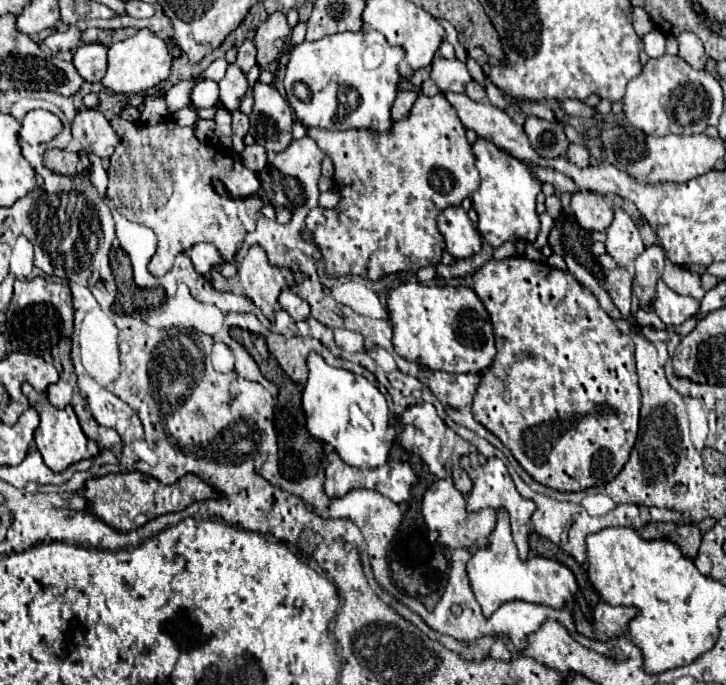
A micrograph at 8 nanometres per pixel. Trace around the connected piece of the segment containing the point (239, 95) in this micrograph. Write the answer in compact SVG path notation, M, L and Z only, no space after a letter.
M229 64L225 78L219 82L219 92L221 92L221 102L225 104L227 110L237 110L241 100L247 94L247 76L237 68L237 64Z

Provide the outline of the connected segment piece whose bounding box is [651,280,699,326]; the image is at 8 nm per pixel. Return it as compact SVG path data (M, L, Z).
M657 280L655 288L655 300L651 304L651 310L667 324L667 326L679 326L687 318L695 316L699 312L699 302L689 296L677 296L663 280Z

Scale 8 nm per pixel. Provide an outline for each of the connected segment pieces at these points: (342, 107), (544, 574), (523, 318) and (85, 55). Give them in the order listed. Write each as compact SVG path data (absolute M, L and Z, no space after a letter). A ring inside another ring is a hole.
M341 32L333 36L325 36L315 42L301 42L293 48L291 58L287 62L285 72L285 90L287 100L297 116L297 120L305 128L327 128L327 130L373 130L379 134L389 134L393 128L391 106L399 94L401 74L397 70L399 62L405 58L401 46L391 46L381 32ZM303 82L309 88L309 98L299 100L293 94L293 84Z
M505 508L497 510L497 526L489 536L489 546L479 548L471 556L467 564L467 574L473 586L475 598L481 604L485 616L491 616L501 604L511 600L525 600L533 604L547 604L553 608L561 608L577 592L577 582L573 572L567 566L559 564L557 560L549 560L541 556L531 556L525 562L519 560L515 542L511 538L509 514L505 512Z
M509 256L503 260L489 260L485 266L481 266L473 274L473 290L481 298L483 306L487 308L491 322L493 322L493 332L495 332L495 346L497 354L493 364L483 372L481 384L475 392L473 398L473 418L483 424L489 432L493 432L515 456L515 460L531 474L533 480L541 482L543 486L549 486L553 490L561 492L579 492L585 488L595 488L601 484L607 484L621 472L625 462L629 460L629 452L635 444L637 438L637 424L639 424L639 408L641 408L641 392L637 388L637 374L635 374L635 344L633 340L619 332L615 326L613 318L605 314L605 310L599 306L599 300L595 298L589 288L581 286L577 280L567 276L565 270L551 268L547 262L533 262L521 256Z
M83 44L73 54L73 64L85 82L101 82L107 70L107 46Z

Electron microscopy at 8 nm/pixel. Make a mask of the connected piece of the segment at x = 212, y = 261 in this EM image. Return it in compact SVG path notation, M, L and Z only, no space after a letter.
M199 242L193 248L189 248L187 256L193 260L197 272L201 272L201 274L207 274L211 268L219 268L223 264L219 250L207 242Z

